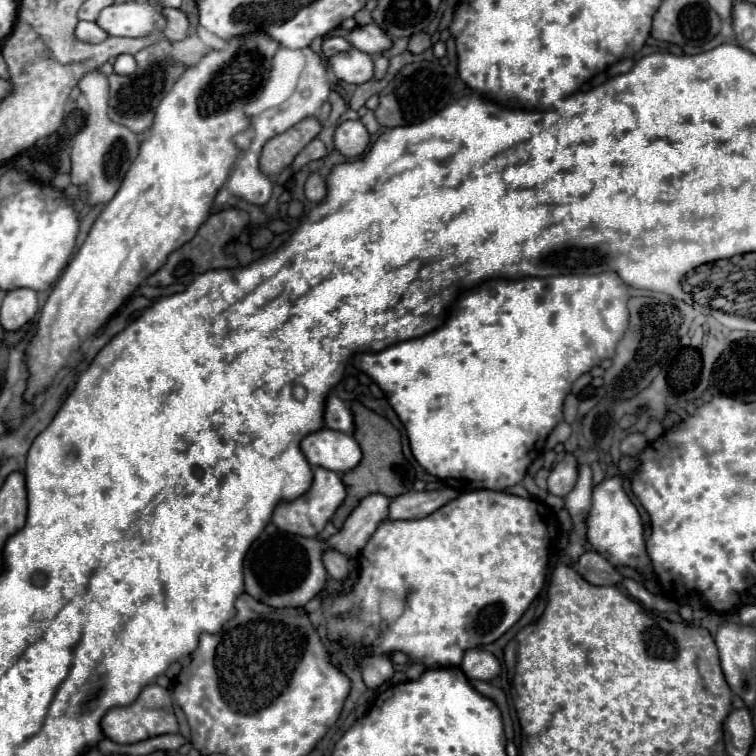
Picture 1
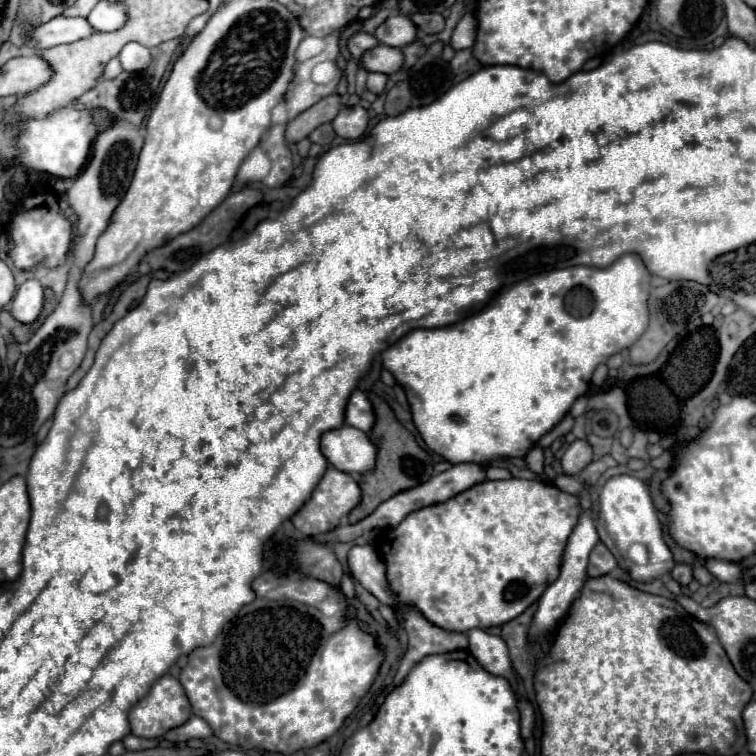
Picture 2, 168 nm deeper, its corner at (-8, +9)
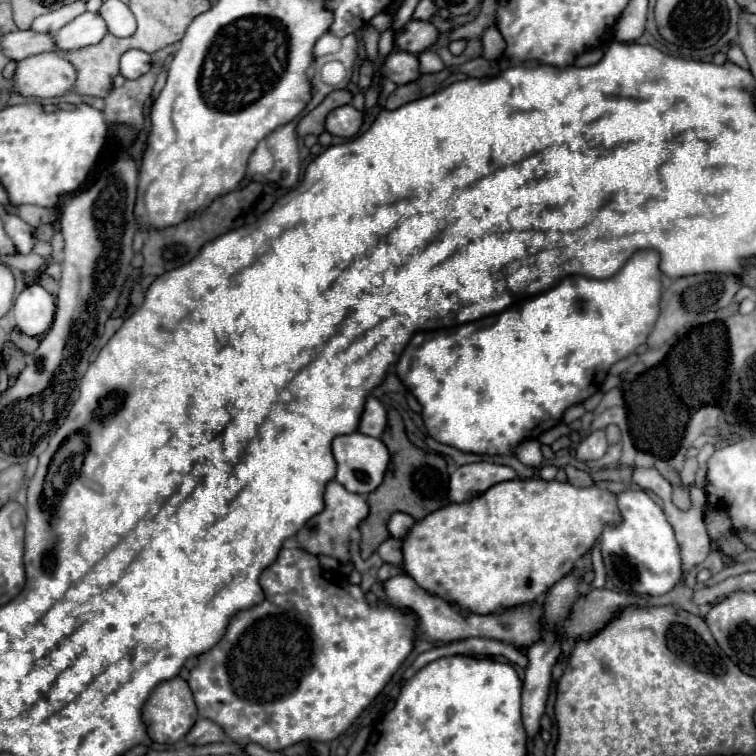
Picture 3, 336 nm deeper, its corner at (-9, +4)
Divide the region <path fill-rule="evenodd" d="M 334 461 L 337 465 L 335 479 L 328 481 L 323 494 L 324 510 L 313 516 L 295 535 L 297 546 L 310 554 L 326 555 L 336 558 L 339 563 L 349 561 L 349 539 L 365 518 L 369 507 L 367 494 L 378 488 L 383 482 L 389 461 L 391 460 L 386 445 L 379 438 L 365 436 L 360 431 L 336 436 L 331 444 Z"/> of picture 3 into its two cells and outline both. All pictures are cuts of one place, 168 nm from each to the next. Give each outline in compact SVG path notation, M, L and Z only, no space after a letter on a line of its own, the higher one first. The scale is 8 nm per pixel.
M360 431L336 436L331 444L334 461L337 465L335 480L344 488L367 497L367 494L378 488L383 482L389 461L391 460L386 445L379 438L365 436Z
M335 479L328 481L325 485L325 492L323 494L324 510L320 514L313 516L306 525L295 535L294 540L297 546L301 547L310 554L326 555L336 558L339 563L349 561L349 539L354 531L365 518L368 517L369 507L367 499L361 494L350 492L344 485L340 484Z

